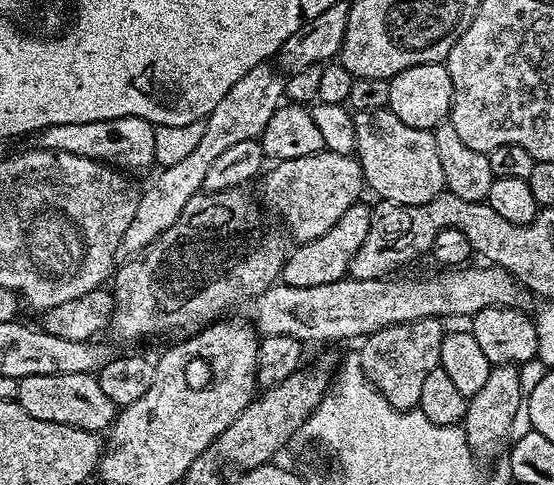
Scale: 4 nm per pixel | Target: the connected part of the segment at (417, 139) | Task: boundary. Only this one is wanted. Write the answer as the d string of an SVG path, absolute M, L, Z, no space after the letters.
M388 108L353 112L353 121L357 142L355 155L370 193L373 191L377 198L393 204L419 206L446 191L443 165L439 163L430 129L407 126L407 122L399 122Z

